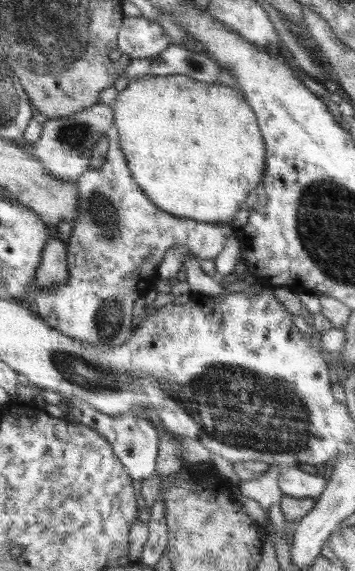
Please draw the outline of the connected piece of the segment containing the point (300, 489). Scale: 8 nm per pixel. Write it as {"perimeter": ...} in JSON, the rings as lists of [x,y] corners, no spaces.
{"perimeter":[[[289,467],[280,474],[279,487],[284,495],[318,499],[327,487],[322,474],[310,474],[299,467]]]}

